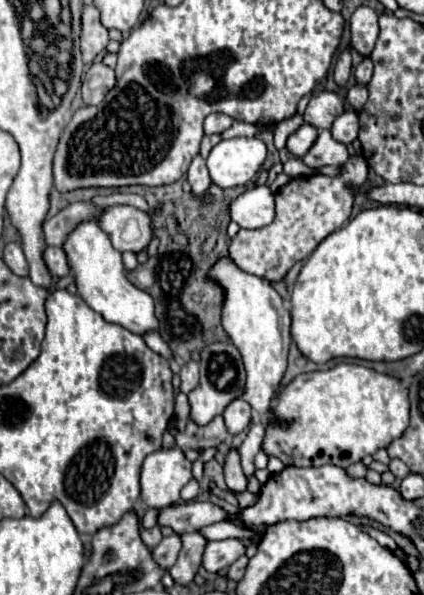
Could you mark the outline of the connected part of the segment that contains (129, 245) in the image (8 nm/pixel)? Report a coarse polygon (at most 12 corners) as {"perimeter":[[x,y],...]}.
{"perimeter":[[105,209],[99,227],[117,251],[139,253],[153,237],[149,213]]}

